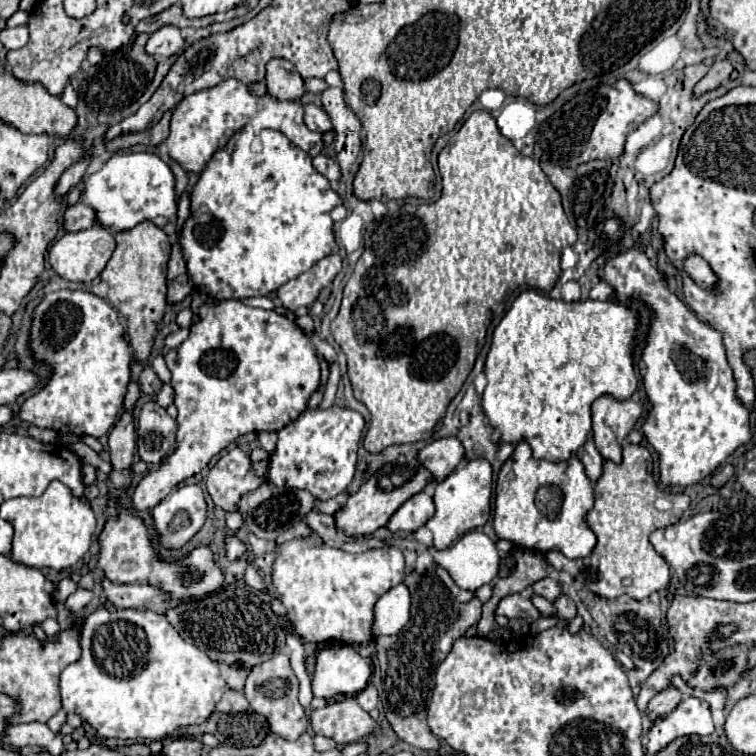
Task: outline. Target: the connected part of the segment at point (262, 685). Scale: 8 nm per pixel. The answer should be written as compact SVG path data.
M284 652L276 654L274 658L270 658L268 662L260 664L260 666L254 666L248 680L246 680L244 694L246 694L252 710L262 714L270 726L270 732L284 738L284 740L296 740L308 728L304 708L298 702L298 686L300 684L298 684L298 678L290 666L290 658Z

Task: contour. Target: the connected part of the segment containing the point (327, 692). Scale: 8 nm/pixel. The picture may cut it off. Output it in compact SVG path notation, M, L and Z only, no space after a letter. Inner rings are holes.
M350 646L322 648L316 658L312 690L318 698L334 698L336 694L354 696L366 688L372 666Z

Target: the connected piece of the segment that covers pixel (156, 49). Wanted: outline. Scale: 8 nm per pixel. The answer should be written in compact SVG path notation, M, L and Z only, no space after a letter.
M164 26L148 38L146 52L156 60L160 60L160 58L170 58L174 54L180 54L182 46L184 46L184 38L180 34L180 28Z

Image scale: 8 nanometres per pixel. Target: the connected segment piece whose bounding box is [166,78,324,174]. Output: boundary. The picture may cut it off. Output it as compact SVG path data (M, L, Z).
M228 78L226 82L218 84L216 88L202 90L196 94L186 96L172 114L170 122L170 136L166 140L166 146L170 148L170 158L176 160L186 172L200 174L206 164L210 162L212 154L222 150L230 136L238 132L242 126L250 124L256 132L260 130L278 130L282 132L294 146L308 152L312 158L322 152L322 134L308 130L304 124L304 106L300 100L292 102L278 102L268 96L254 98L248 92L248 86L238 82L236 78Z

